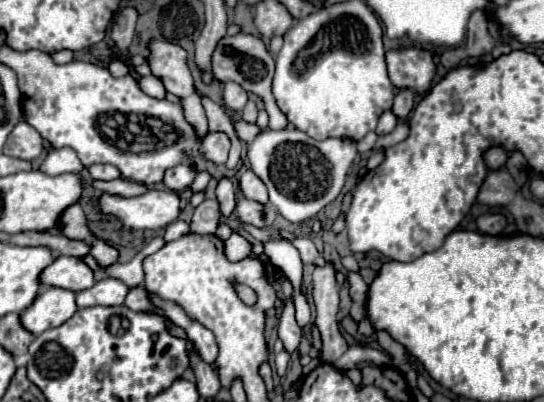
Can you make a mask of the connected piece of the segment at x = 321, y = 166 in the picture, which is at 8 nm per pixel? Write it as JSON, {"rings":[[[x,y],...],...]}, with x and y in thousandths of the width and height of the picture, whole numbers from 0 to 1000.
{"rings":[[[529,316],[518,326],[485,321],[456,361],[460,420],[493,465],[496,505],[522,545],[537,555],[574,545],[585,525],[592,525],[629,480],[640,420],[654,381],[654,356],[643,346],[581,351],[544,316]]]}

